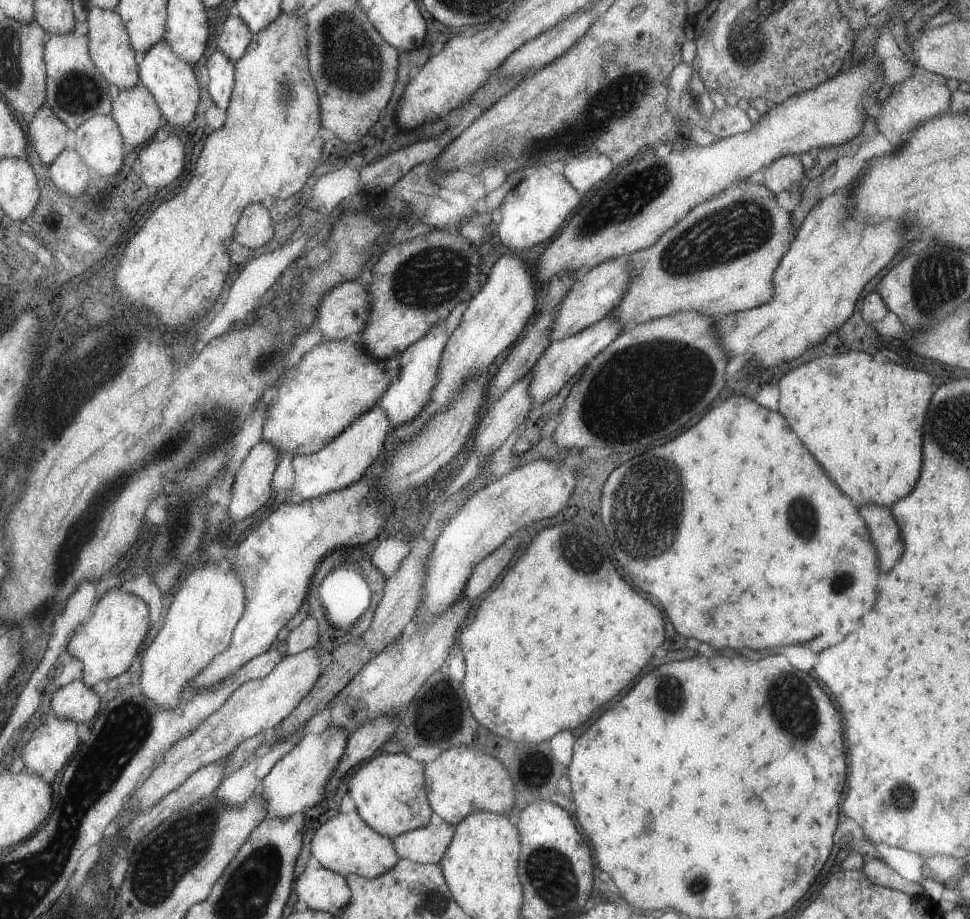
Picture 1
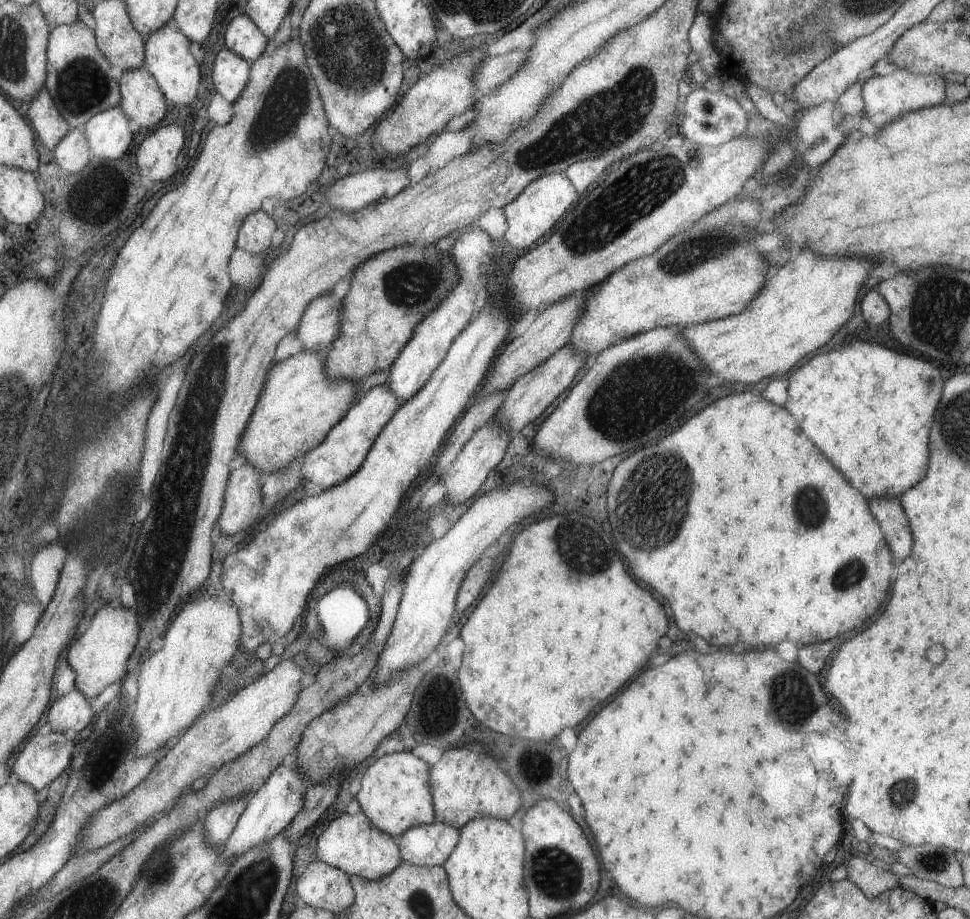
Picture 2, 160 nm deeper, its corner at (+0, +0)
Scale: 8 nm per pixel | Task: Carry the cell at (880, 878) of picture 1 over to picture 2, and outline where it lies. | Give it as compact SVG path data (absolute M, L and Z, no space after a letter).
M857 854L846 865L847 876L867 898L881 894L898 886L898 878L891 873L874 867L868 857Z

